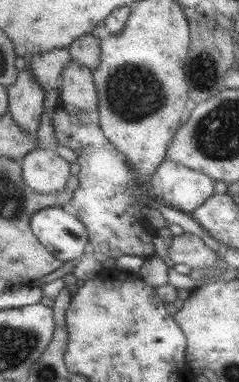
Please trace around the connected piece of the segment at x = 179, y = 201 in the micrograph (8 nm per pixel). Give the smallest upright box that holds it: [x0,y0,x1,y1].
[147,159,215,213]

